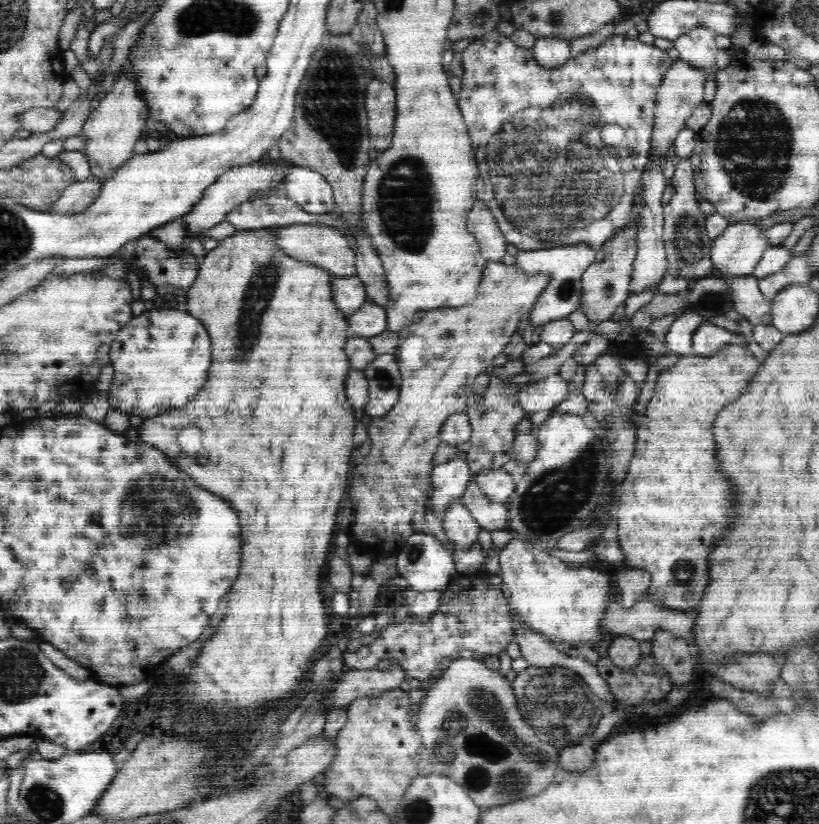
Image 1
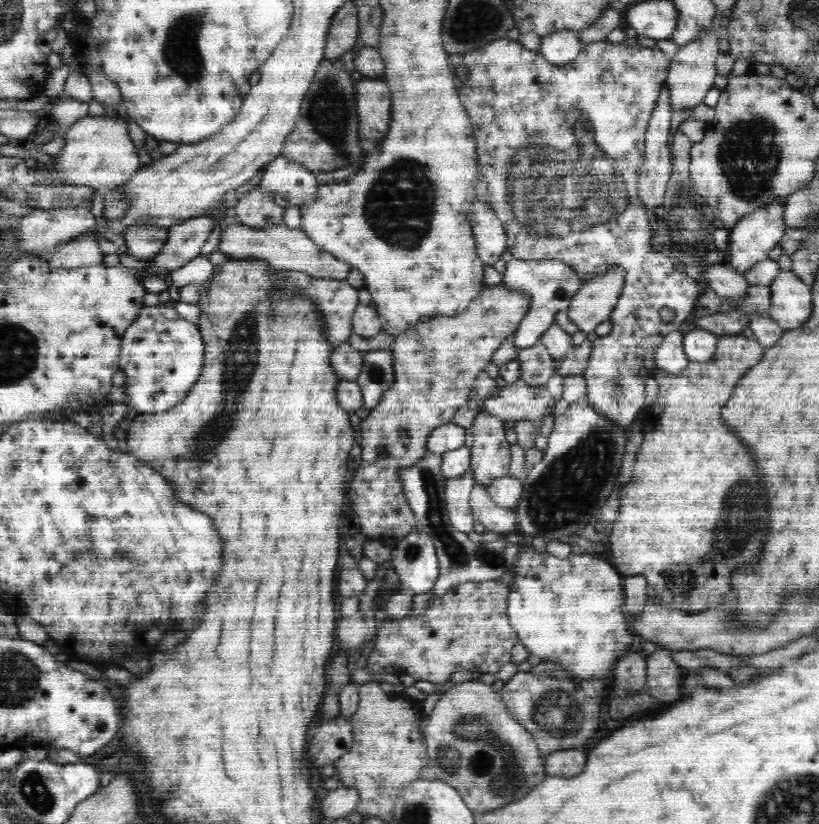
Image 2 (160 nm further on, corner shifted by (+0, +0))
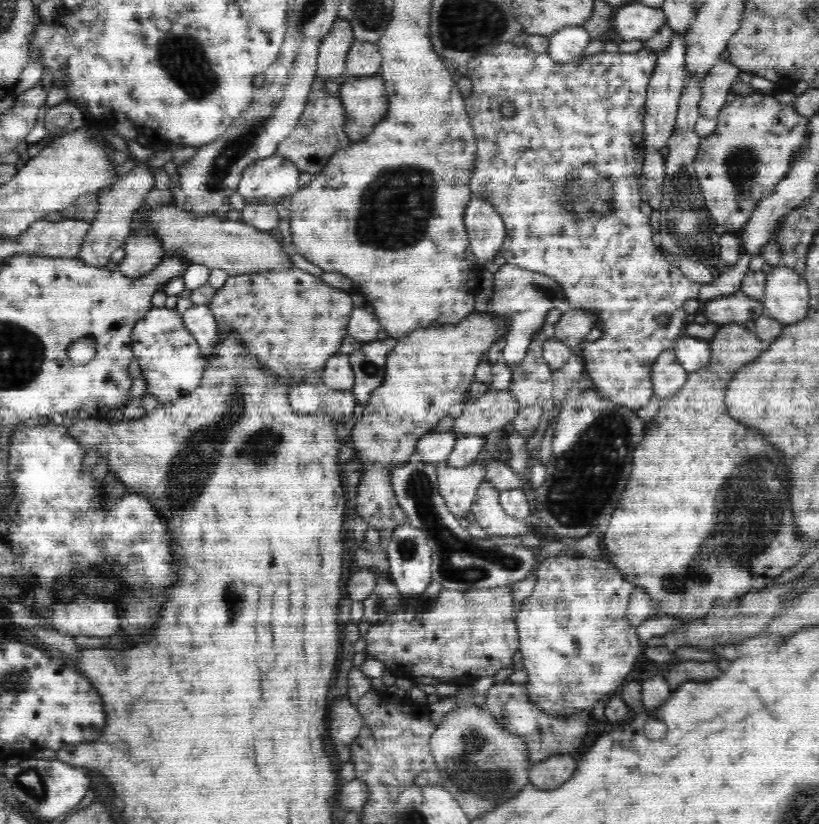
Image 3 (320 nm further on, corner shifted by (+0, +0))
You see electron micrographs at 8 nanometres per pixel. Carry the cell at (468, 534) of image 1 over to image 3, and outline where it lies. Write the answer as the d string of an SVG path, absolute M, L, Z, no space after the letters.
M481 461L460 468L445 463L437 465L436 474L441 497L458 522L466 527L469 522L463 516L470 512L478 487L486 481L486 467Z

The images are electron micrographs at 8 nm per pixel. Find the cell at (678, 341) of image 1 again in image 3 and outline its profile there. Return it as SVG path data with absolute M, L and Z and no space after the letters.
M666 348L652 365L653 394L661 400L674 396L674 392L678 392L678 388L686 382L687 376L688 372L678 362L675 349Z

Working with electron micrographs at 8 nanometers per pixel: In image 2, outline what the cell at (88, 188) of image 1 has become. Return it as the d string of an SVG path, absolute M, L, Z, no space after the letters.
M87 203L78 207L65 207L60 209L36 209L28 216L22 218L21 247L30 254L47 255L54 252L58 246L70 244L86 230L92 230L96 226L96 218L92 215L92 204Z

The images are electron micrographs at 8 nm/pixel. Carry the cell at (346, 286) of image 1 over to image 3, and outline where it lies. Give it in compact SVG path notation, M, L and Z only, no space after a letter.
M300 269L230 275L207 304L217 324L217 334L235 334L245 354L260 362L265 372L286 382L302 383L303 377L323 370L325 362L339 352L355 309L346 291L322 283Z

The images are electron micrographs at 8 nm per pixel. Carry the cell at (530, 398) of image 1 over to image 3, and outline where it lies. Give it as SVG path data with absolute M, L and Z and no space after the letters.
M487 390L480 398L466 400L459 409L454 412L454 423L451 430L458 435L478 434L482 438L488 433L503 429L513 422L519 411L519 401L507 390Z

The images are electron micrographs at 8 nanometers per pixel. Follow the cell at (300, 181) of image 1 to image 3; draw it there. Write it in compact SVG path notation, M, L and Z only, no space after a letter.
M279 155L257 160L242 172L237 190L245 202L254 200L266 203L284 201L298 189L298 167Z

